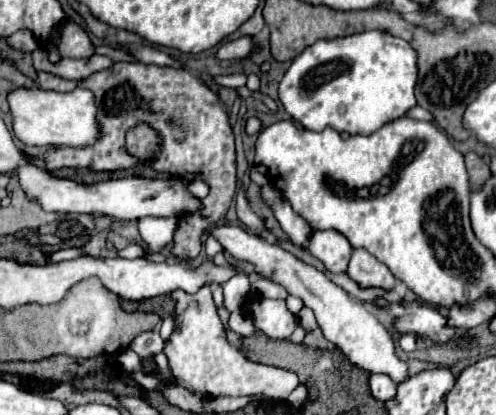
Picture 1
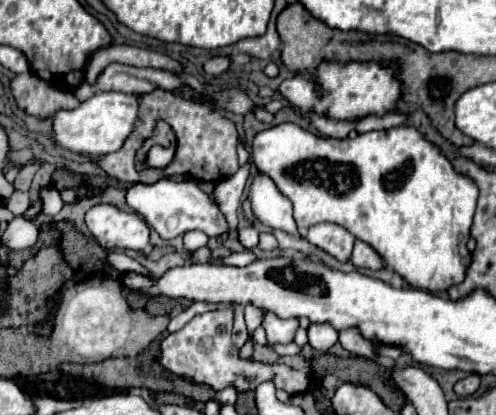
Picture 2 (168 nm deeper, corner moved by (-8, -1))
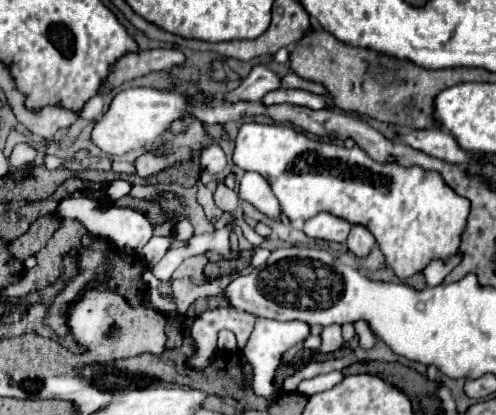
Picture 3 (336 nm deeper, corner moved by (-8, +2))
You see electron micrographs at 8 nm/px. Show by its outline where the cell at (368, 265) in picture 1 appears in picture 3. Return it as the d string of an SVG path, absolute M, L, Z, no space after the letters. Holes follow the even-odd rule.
M354 226L350 230L350 236L348 236L346 244L348 244L348 250L352 254L356 254L358 258L366 258L370 254L370 250L374 248L376 240L364 226Z

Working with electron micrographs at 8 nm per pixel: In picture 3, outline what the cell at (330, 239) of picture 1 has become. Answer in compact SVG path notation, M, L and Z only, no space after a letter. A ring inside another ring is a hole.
M320 212L316 216L312 216L310 220L306 220L304 224L304 234L310 238L318 238L318 240L328 240L328 242L340 242L344 244L348 234L352 230L352 224L328 214L328 212Z

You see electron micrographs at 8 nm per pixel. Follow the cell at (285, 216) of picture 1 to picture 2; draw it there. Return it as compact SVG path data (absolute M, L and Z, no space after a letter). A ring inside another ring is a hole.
M254 175L250 193L248 193L252 213L270 229L282 229L286 233L298 235L294 217L292 217L292 203L276 189L274 181L268 175Z

